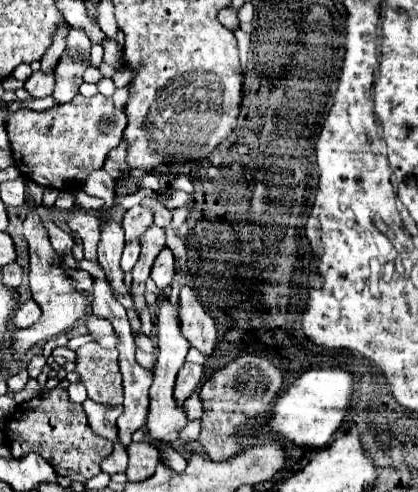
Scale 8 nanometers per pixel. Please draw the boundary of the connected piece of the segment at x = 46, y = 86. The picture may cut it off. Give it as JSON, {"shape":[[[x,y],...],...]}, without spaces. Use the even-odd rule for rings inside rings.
{"shape":[[[34,72],[26,82],[24,82],[24,88],[26,92],[32,96],[32,98],[44,98],[44,96],[50,96],[52,90],[54,90],[54,74],[44,74],[44,72]]]}

